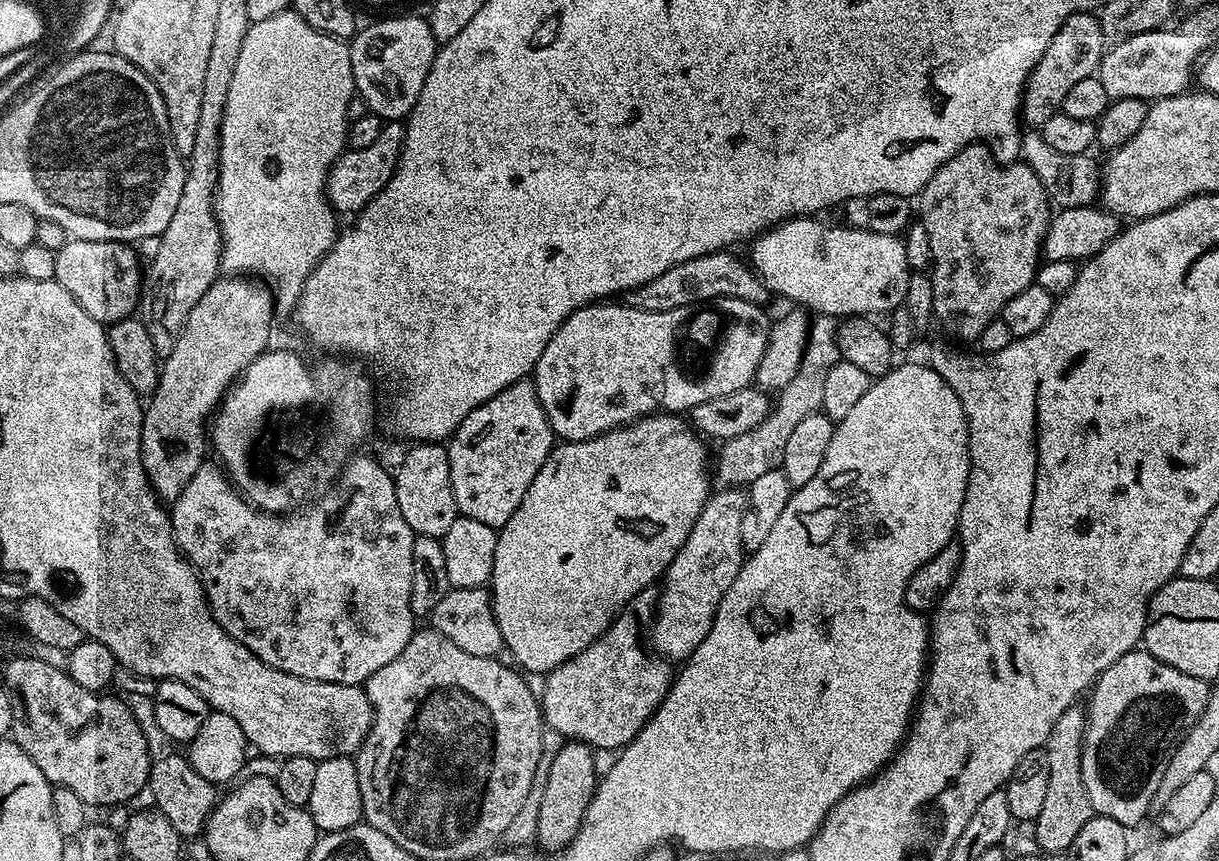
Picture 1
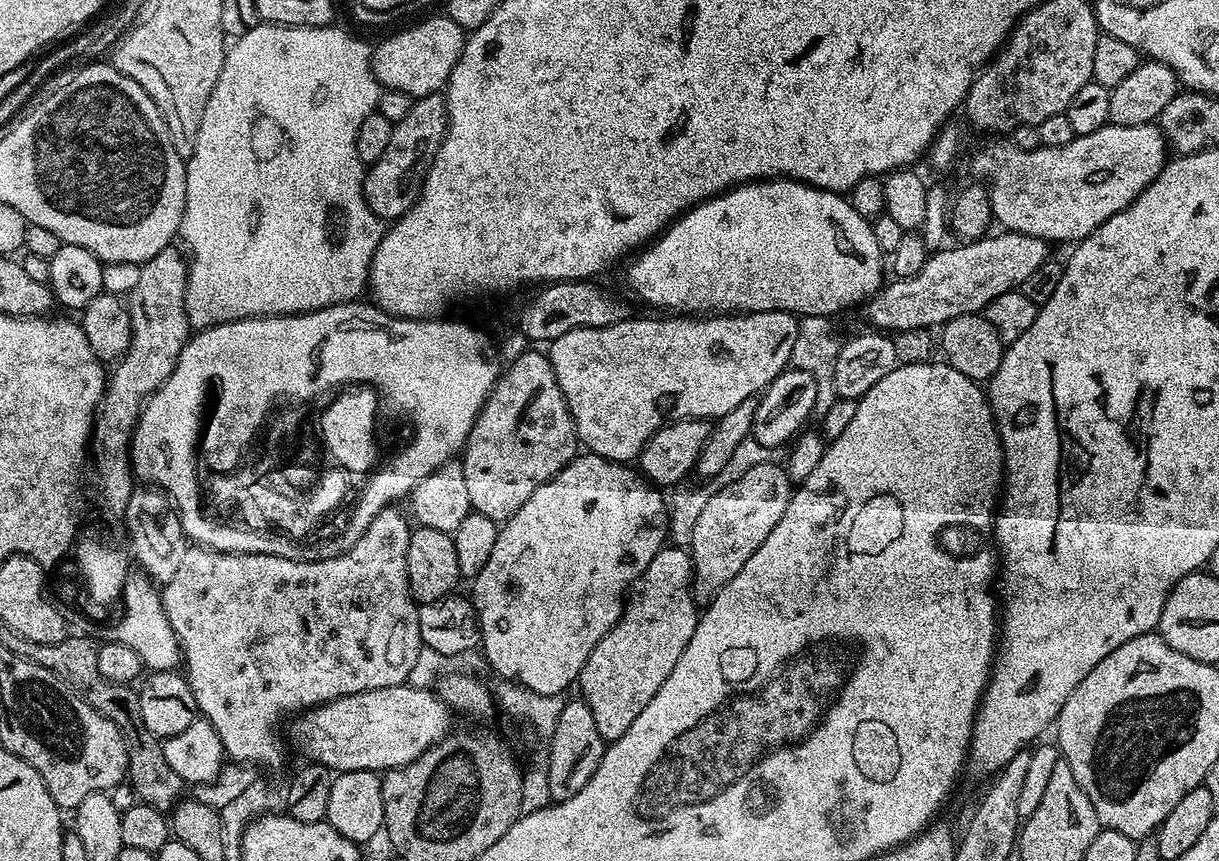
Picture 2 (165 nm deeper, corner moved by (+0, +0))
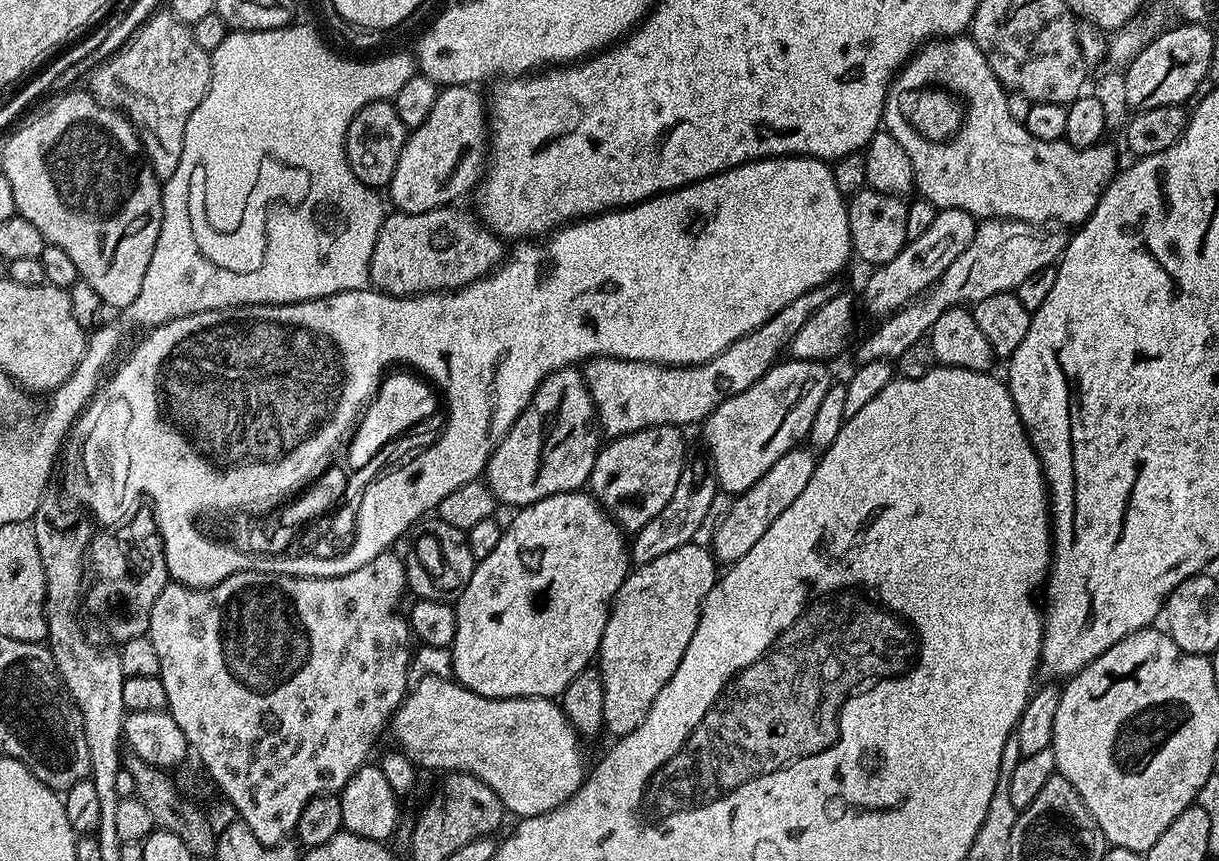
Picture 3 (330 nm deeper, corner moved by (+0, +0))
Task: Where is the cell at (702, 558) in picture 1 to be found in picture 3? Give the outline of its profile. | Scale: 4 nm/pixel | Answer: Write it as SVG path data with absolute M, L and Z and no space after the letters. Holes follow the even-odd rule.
M804 446L794 447L786 454L782 454L782 458L778 458L778 462L774 462L774 466L770 466L770 470L766 470L766 474L762 474L762 478L758 478L758 482L754 482L754 486L750 486L750 490L739 493L733 499L736 501L729 506L728 513L721 518L720 525L717 526L716 533L712 536L712 544L710 543L710 551L721 565L731 566L738 558L742 558L742 554L754 550L754 542L758 542L758 538L762 538L762 534L766 534L766 530L770 530L770 526L774 526L774 518L778 518L782 514L782 510L786 510L786 506L790 506L790 502L794 502L794 498L798 498L798 494L802 494L806 482L810 482L810 474L814 474L817 459L815 451Z

